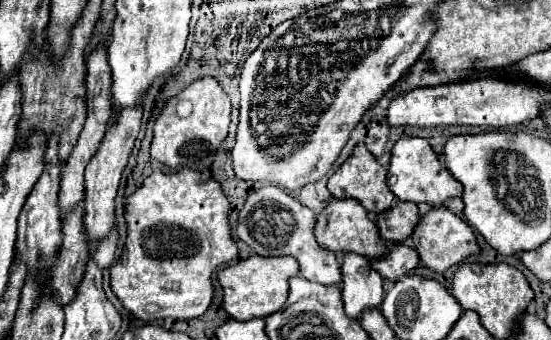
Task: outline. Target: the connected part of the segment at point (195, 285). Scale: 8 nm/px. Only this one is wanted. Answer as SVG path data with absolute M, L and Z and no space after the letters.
M181 168L173 174L153 172L145 178L143 186L127 198L127 242L119 262L109 270L113 294L133 316L145 322L161 318L191 320L203 316L213 300L213 270L239 254L237 244L231 238L229 210L231 204L217 180L203 180L201 172L193 168Z

